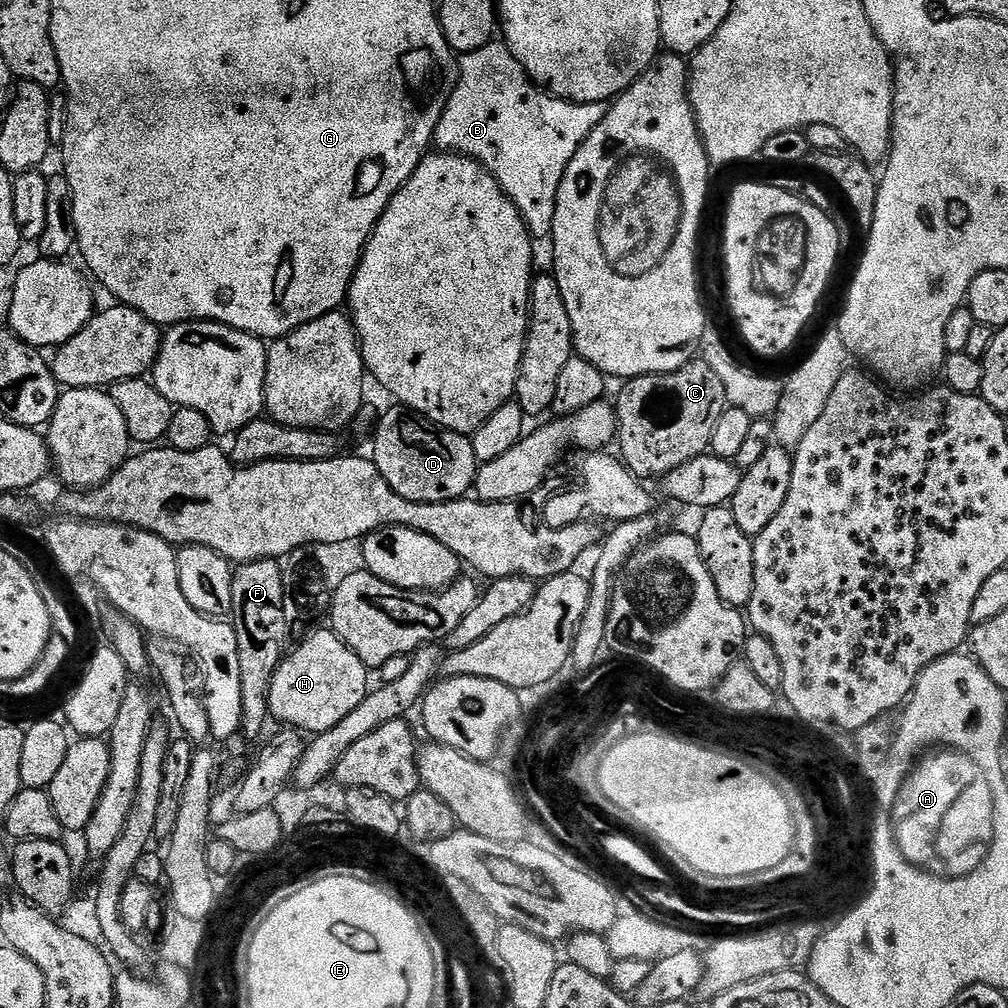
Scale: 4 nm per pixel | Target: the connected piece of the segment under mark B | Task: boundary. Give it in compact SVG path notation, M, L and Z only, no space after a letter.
M494 38L486 46L465 52L459 57L456 85L446 102L446 110L442 110L442 118L438 118L434 144L437 149L445 152L477 160L496 179L510 202L518 206L522 218L528 224L529 234L537 241L547 241L552 234L554 206L562 174L566 174L570 158L578 154L578 146L582 146L594 126L602 122L605 111L604 104L575 104L545 92L528 77L508 45Z

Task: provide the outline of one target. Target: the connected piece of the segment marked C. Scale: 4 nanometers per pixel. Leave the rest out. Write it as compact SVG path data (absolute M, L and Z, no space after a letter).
M701 358L693 359L686 366L673 372L659 372L653 376L635 376L623 385L620 397L614 400L616 409L616 440L620 444L619 459L639 478L663 478L670 470L678 470L686 462L705 455L711 449L714 426L729 407L726 389L710 366Z

